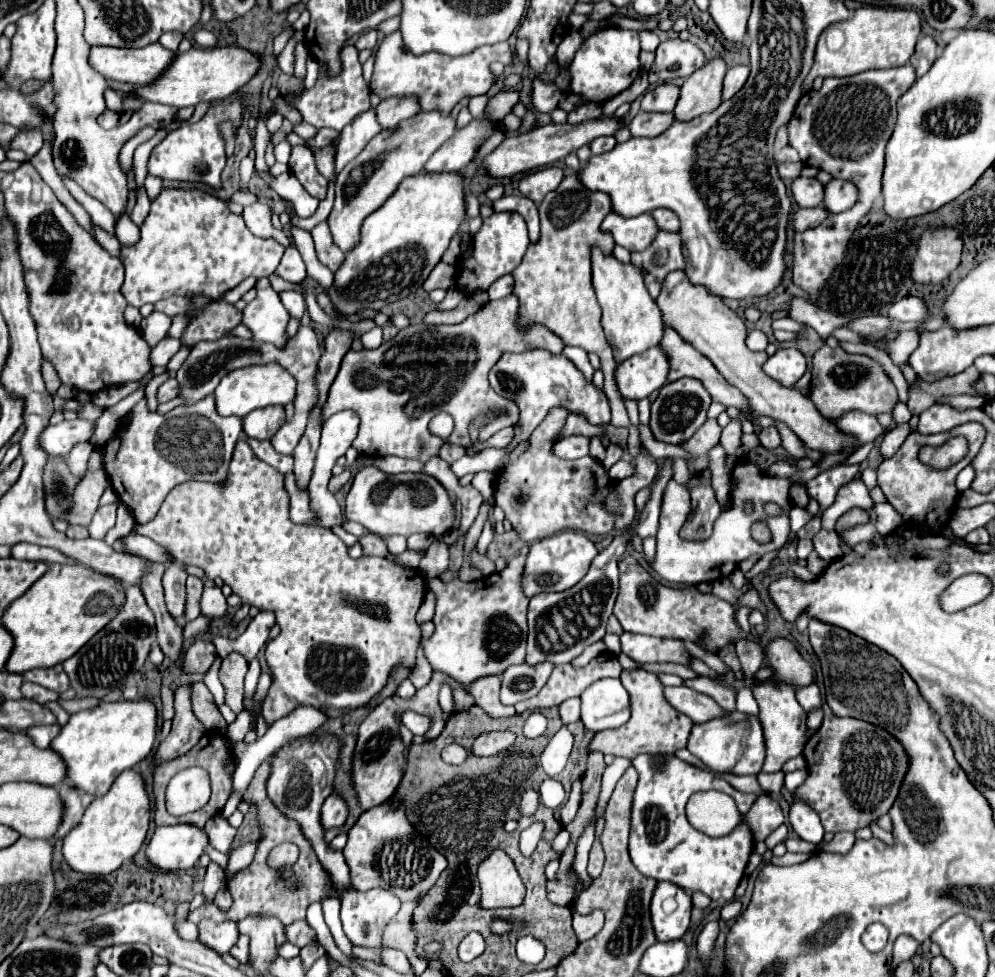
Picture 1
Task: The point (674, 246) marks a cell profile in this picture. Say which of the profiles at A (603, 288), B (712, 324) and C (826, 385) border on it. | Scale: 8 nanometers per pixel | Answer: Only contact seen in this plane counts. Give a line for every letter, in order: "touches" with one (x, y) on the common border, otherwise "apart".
A: touches (643, 280)
B: touches (664, 277)
C: apart

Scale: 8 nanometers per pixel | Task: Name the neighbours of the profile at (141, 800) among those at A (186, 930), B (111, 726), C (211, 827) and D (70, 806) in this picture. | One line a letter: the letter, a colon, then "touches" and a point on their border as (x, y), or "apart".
A: apart
B: touches (113, 782)
C: apart
D: touches (80, 818)

